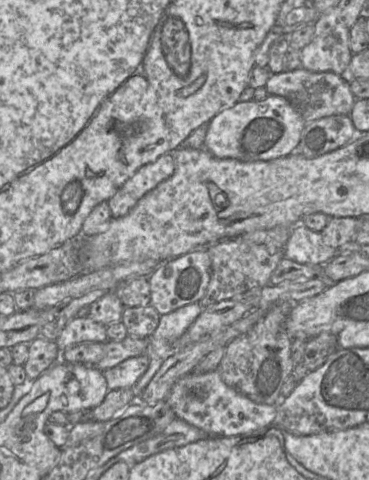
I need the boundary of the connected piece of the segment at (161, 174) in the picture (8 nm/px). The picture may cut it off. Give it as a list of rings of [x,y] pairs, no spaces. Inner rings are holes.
[[[171,152],[140,167],[107,201],[112,218],[123,217],[128,214],[147,192],[171,177],[174,171],[175,158]]]

